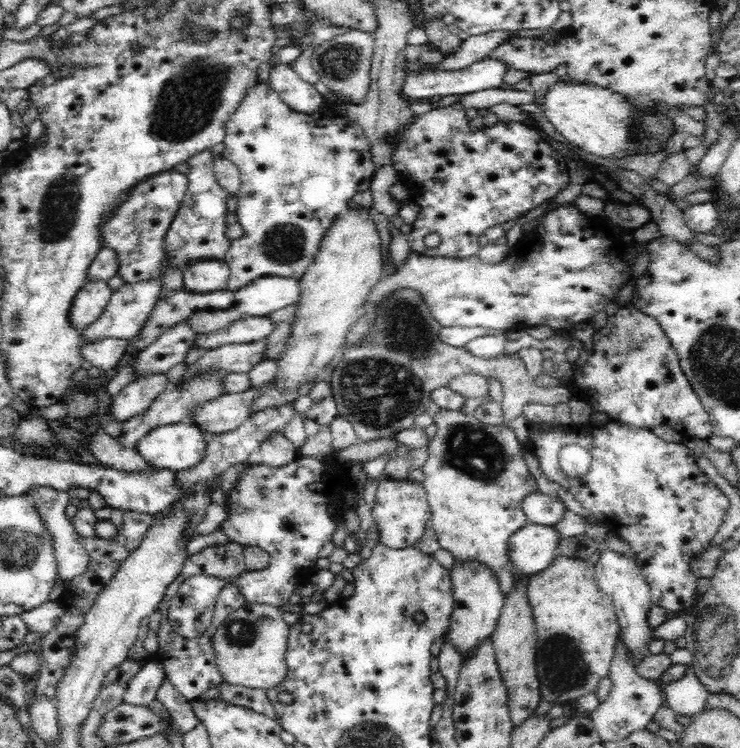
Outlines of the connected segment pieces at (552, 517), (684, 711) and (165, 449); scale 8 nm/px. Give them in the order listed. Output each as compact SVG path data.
M540 491L525 496L522 506L528 523L550 527L554 527L567 512L567 506L558 497Z
M689 666L680 680L666 683L663 688L666 707L670 707L677 716L694 716L705 710L708 695L711 692L696 678L694 669Z
M185 421L153 428L138 441L135 449L148 464L156 469L168 469L176 472L196 466L205 455L207 441L208 438L202 430Z

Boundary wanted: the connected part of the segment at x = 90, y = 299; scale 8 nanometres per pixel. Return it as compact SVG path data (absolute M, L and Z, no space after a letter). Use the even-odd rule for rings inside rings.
M106 280L86 281L74 296L69 310L69 321L78 331L92 324L110 302L112 289Z

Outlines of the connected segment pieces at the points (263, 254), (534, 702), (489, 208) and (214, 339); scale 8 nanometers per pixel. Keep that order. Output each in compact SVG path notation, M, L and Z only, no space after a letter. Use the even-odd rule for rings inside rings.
M259 83L257 86L251 87L249 92L246 92L246 97L242 100L240 107L238 107L238 110L236 110L226 123L226 134L223 140L225 149L223 150L222 156L230 160L241 173L240 188L236 194L236 214L238 216L237 222L239 222L240 226L243 228L243 235L231 241L230 248L228 248L228 252L226 252L225 261L228 263L230 276L228 282L226 282L226 288L224 289L237 291L239 288L263 276L294 277L296 280L300 280L300 278L304 276L308 265L314 260L316 251L319 249L320 241L326 230L329 229L335 216L338 216L338 213L343 213L349 207L348 203L352 197L355 197L359 193L364 193L365 190L369 189L370 181L375 172L373 155L370 151L372 145L370 145L370 141L360 125L357 125L354 121L348 120L333 111L334 107L346 106L346 104L354 103L350 103L348 99L336 97L334 93L329 92L329 94L324 97L324 103L323 106L320 107L320 110L313 113L301 113L290 109L268 83Z
M525 575L522 580L516 582L514 589L505 595L498 624L491 635L498 669L500 669L500 675L502 675L502 681L508 693L508 709L510 709L512 728L522 724L528 717L534 716L541 701L536 660L537 632L532 607L526 595L529 578Z
M452 104L451 106L446 106L445 108L439 108L439 109L432 109L430 112L425 112L425 113L418 113L415 117L414 120L409 124L406 125L402 130L401 133L397 136L397 139L394 139L391 142L391 146L393 146L393 151L394 154L392 154L392 167L394 168L394 171L398 173L398 183L402 183L407 189L408 189L408 202L417 204L419 206L419 215L418 218L411 224L412 228L411 231L406 234L406 238L408 239L410 248L412 251L417 252L418 254L423 254L424 256L443 256L446 258L468 258L470 256L474 256L479 252L479 247L481 246L483 242L483 237L484 237L484 231L488 230L489 228L492 228L493 226L502 224L502 222L508 222L508 220L512 220L514 218L519 218L521 216L524 216L527 214L527 212L538 206L539 204L542 204L548 199L554 198L560 191L564 191L565 188L568 186L569 183L569 171L567 168L567 159L565 157L562 157L559 152L556 152L556 149L544 138L538 133L538 129L535 129L534 126L526 125L521 122L516 122L516 121L508 121L504 122L499 120L496 124L493 126L487 127L483 126L482 129L476 129L472 130L467 126L467 120L464 117L464 106L462 104ZM432 232L436 232L436 234L440 235L441 242L437 247L434 248L429 248L426 246L424 243L424 237L428 236L428 234L432 234Z
M247 316L219 331L210 334L197 333L194 345L205 352L222 346L222 344L248 344L255 340L265 339L275 326L275 322L267 316Z

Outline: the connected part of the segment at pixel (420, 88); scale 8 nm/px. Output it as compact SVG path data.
M484 59L476 62L468 68L449 72L448 70L433 70L428 68L424 72L412 72L404 77L402 93L404 98L435 100L450 95L466 95L490 88L503 87L502 78L508 71L508 65L494 59Z

